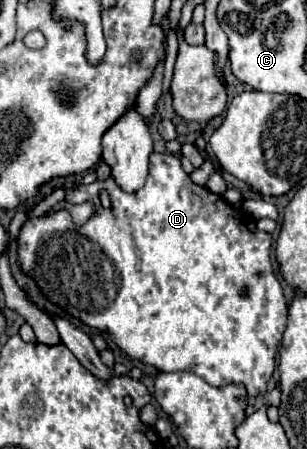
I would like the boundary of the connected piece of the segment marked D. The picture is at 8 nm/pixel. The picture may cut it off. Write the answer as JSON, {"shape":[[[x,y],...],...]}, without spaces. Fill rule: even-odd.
{"shape":[[[153,153],[151,161],[149,161],[149,177],[143,189],[139,189],[137,193],[125,193],[121,191],[113,179],[105,179],[105,181],[95,181],[91,185],[83,185],[75,191],[67,191],[67,201],[79,205],[85,201],[93,201],[97,207],[95,217],[91,217],[85,225],[77,227],[71,219],[69,211],[57,211],[55,215],[49,217],[37,217],[37,219],[29,219],[21,233],[19,233],[19,263],[23,267],[23,271],[31,277],[37,279],[41,291],[63,309],[63,313],[67,317],[75,317],[83,323],[87,323],[89,327],[107,331],[111,335],[111,339],[115,341],[117,347],[121,347],[127,355],[131,355],[133,359],[145,361],[153,367],[157,367],[159,371],[191,371],[199,377],[203,377],[207,383],[221,387],[221,385],[229,385],[229,383],[243,383],[247,387],[249,397],[255,397],[259,393],[265,391],[267,381],[271,379],[273,371],[275,371],[275,357],[279,351],[279,343],[281,343],[281,335],[285,331],[287,325],[287,301],[283,295],[283,287],[273,271],[273,263],[271,263],[271,235],[265,231],[259,231],[255,227],[255,219],[251,215],[245,213],[243,219],[243,211],[231,207],[221,195],[211,193],[207,187],[195,185],[189,175],[181,169],[181,161],[177,155],[171,153]],[[99,189],[107,189],[109,197],[111,197],[111,209],[103,209],[99,203]],[[247,289],[247,297],[241,295],[241,291]]]}

